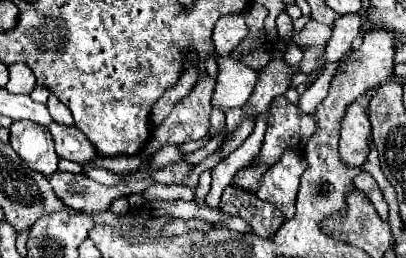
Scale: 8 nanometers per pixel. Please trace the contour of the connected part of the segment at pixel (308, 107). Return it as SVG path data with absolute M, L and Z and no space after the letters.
M326 64L324 72L320 74L320 78L318 78L314 84L310 84L310 88L300 96L300 102L298 102L300 110L304 110L304 112L314 112L316 106L326 98L328 86L330 86L330 78L332 78L332 74L336 72L334 68L336 68L336 64Z

